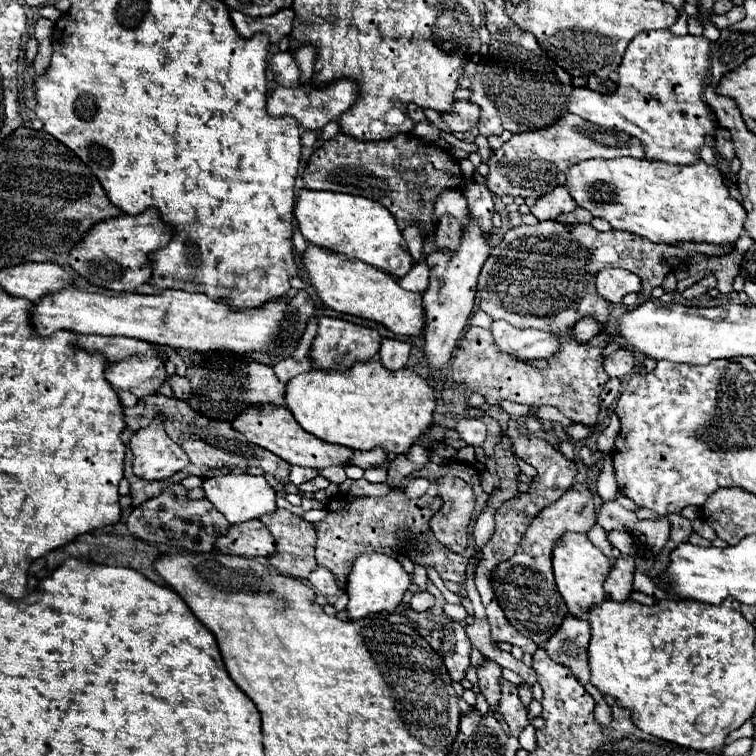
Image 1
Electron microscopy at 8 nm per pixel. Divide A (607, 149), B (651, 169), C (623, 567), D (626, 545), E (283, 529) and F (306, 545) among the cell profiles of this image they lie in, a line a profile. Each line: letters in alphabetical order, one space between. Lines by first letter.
A
B
C
D
E F

